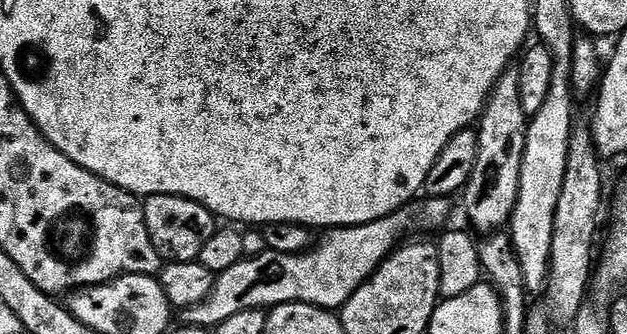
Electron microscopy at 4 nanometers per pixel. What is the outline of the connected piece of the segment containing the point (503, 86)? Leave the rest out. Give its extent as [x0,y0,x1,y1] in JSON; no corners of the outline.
[463,67,529,234]

